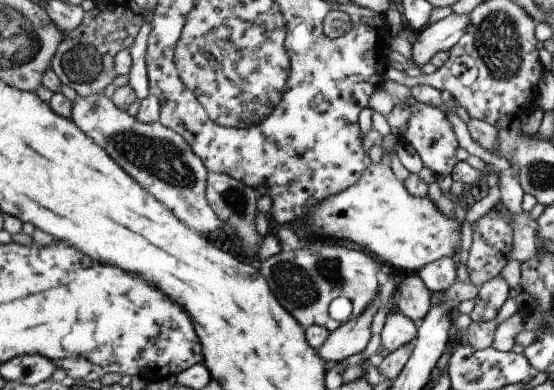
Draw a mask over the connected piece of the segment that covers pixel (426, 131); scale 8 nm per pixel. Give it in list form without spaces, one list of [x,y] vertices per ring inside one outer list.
[[[452,100],[444,102],[440,109],[418,101],[415,101],[409,108],[411,114],[403,135],[407,144],[414,148],[424,167],[433,170],[436,175],[450,173],[454,164],[457,163],[455,152],[458,147],[452,126],[445,115],[448,111],[453,113],[455,111]]]

